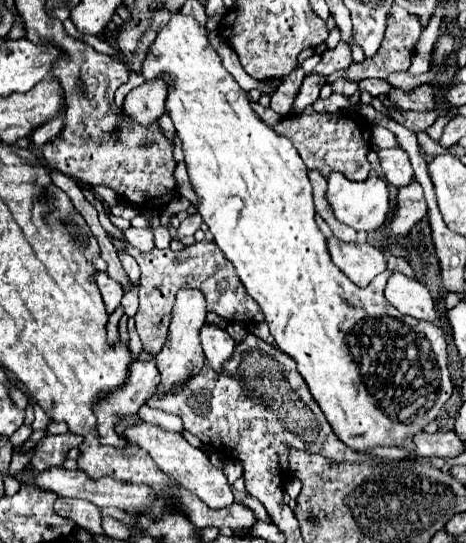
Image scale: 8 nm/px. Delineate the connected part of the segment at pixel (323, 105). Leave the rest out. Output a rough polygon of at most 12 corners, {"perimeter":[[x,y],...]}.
{"perimeter":[[333,93],[317,99],[311,107],[317,112],[335,113],[339,109],[359,111],[359,103]]}

